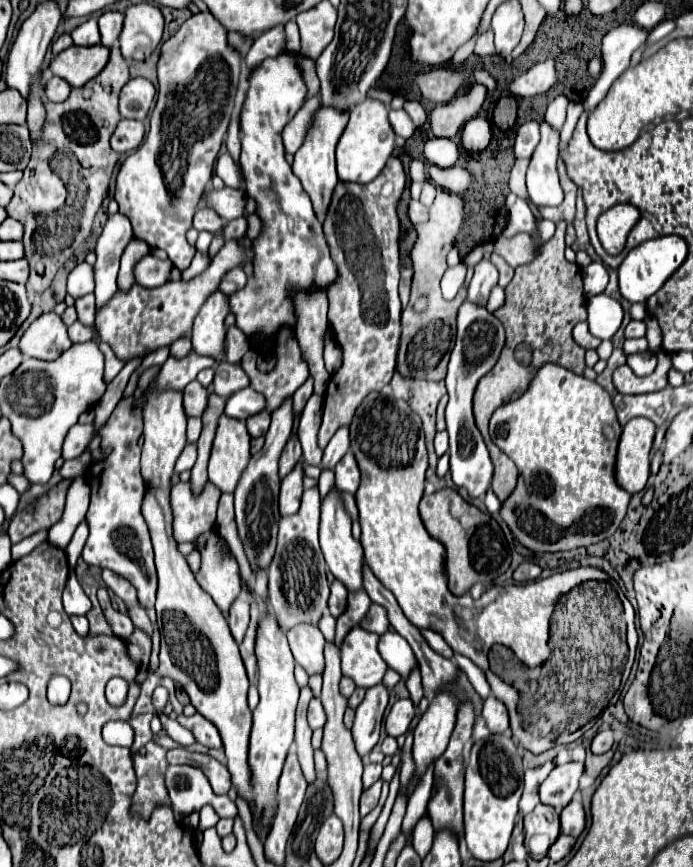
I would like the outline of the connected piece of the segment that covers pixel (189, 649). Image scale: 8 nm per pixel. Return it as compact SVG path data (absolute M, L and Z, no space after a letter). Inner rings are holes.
M150 389L142 407L142 421L142 477L148 483L142 513L150 527L154 545L154 561L158 571L156 615L162 633L158 675L166 675L178 681L178 685L188 693L190 703L196 707L196 711L216 725L224 743L232 785L246 801L250 801L254 797L248 769L248 739L252 727L252 713L246 703L246 669L224 615L220 613L212 597L206 591L202 591L202 587L196 583L194 573L190 571L184 555L178 553L176 541L172 537L172 511L168 501L170 477L174 473L174 463L186 445L186 413L182 407L182 393Z

